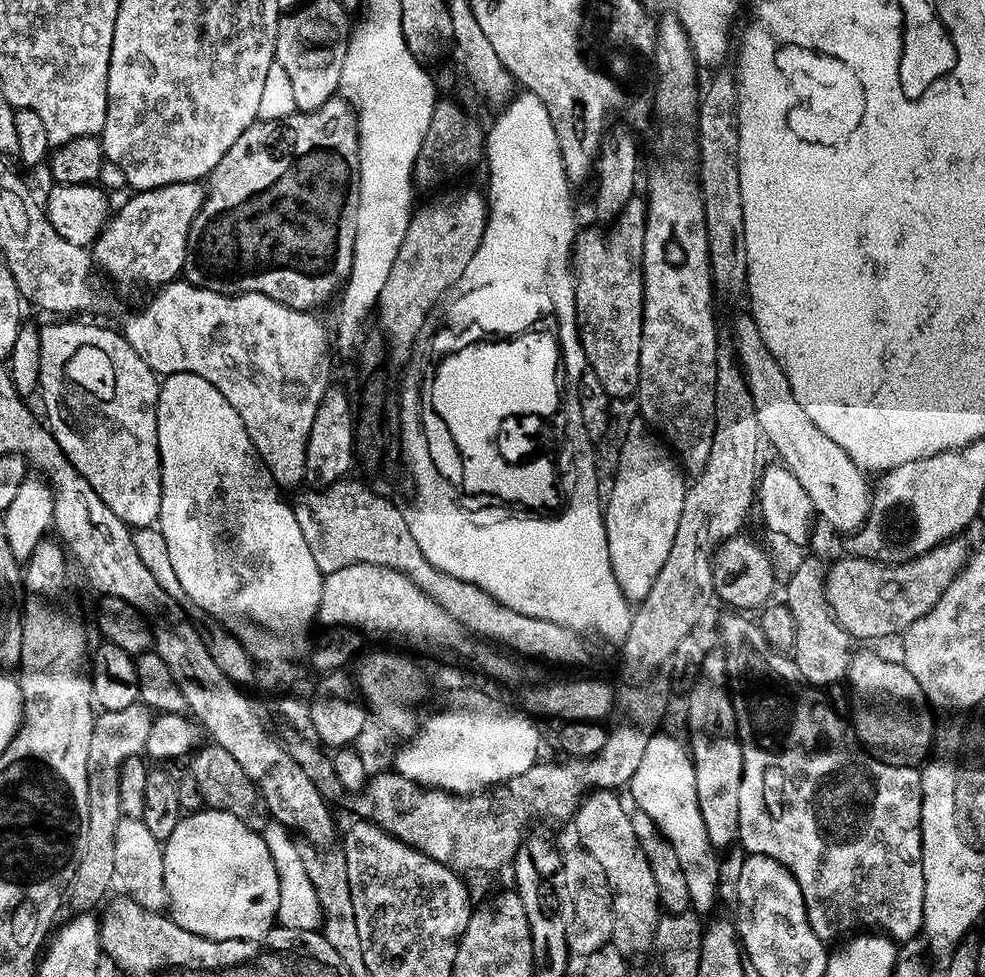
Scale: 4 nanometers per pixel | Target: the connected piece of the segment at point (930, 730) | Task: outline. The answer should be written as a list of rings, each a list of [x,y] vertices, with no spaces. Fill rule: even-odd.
[[[857,651],[852,657],[851,680],[853,686],[860,691],[861,698],[865,700],[864,709],[857,714],[856,724],[854,723],[854,728],[858,733],[859,739],[863,743],[865,740],[873,748],[869,748],[873,753],[879,754],[881,757],[887,758],[889,761],[901,766],[916,766],[919,765],[919,760],[921,762],[927,761],[930,756],[928,751],[932,748],[932,739],[936,736],[936,728],[938,732],[938,724],[932,721],[933,713],[931,711],[928,711],[928,713],[920,709],[922,706],[925,707],[926,697],[920,691],[918,681],[908,673],[908,669],[904,667],[903,663],[896,661],[895,664],[894,661],[883,660],[882,657],[875,656],[872,652]]]

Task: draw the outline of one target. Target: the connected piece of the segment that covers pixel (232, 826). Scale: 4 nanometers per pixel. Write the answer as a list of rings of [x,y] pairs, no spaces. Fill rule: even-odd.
[[[215,810],[203,811],[196,812],[193,816],[190,816],[190,814],[185,815],[180,825],[174,830],[173,836],[164,844],[166,890],[168,891],[171,919],[175,920],[178,926],[182,926],[182,930],[186,930],[195,936],[204,936],[207,940],[261,940],[263,936],[268,935],[273,928],[277,927],[280,914],[282,890],[278,882],[278,870],[274,866],[274,858],[270,858],[270,850],[266,846],[263,835],[243,824],[234,814]]]

